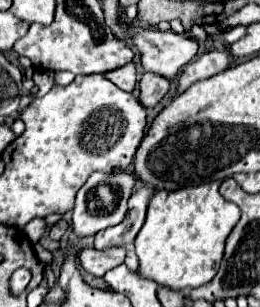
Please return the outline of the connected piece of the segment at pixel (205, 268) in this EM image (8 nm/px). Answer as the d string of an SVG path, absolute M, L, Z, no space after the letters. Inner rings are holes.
M219 182L179 188L173 192L157 190L149 202L147 220L135 238L135 254L139 256L139 274L173 290L189 290L195 286L203 286L205 282L213 280L217 264L221 262L225 252L225 240L239 222L239 216L241 216L239 206L225 200L219 194Z

